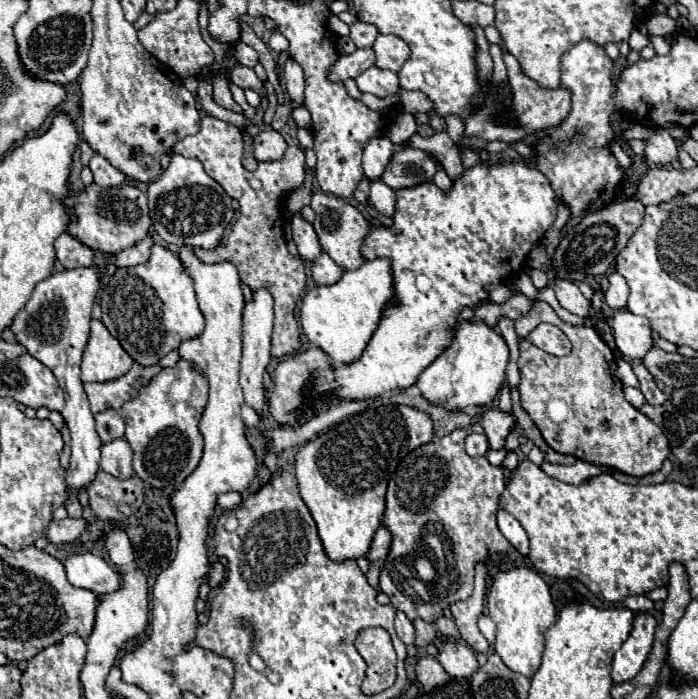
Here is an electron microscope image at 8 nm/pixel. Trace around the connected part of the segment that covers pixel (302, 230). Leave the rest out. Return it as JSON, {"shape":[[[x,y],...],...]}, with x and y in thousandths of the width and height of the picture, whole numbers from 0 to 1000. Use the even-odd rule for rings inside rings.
{"shape":[[[423,306],[417,312],[417,326],[420,326],[420,343],[426,349],[426,358],[428,358],[428,366],[437,372],[437,375],[448,375],[457,363],[460,363],[460,349],[454,343],[454,335],[451,329],[446,326],[443,318],[437,318],[431,312],[431,306]]]}

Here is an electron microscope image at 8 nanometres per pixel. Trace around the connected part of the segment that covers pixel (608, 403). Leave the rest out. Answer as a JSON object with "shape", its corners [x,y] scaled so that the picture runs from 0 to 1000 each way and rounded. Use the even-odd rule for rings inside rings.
{"shape":[[[772,429],[755,452],[738,461],[738,475],[744,481],[746,581],[792,644],[901,681],[924,681],[947,670],[950,658],[961,649],[958,632],[938,604],[895,572],[890,544],[872,529],[872,521],[884,521],[881,509],[850,469],[809,464],[784,432]],[[772,461],[801,466],[821,492],[818,506],[798,512],[761,492],[755,481]]]}

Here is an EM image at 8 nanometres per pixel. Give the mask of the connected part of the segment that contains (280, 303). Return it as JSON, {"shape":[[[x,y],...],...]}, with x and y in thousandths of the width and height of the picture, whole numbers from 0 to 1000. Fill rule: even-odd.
{"shape":[[[294,166],[288,172],[288,186],[277,195],[268,195],[256,200],[248,212],[248,220],[259,220],[268,226],[282,226],[291,232],[294,246],[311,258],[319,272],[337,283],[348,303],[334,320],[331,335],[322,340],[322,349],[291,358],[277,355],[279,366],[291,378],[311,378],[311,375],[331,375],[348,406],[354,406],[360,415],[383,412],[394,429],[394,458],[391,458],[391,478],[388,478],[388,509],[405,512],[411,506],[423,506],[434,489],[428,464],[423,458],[423,438],[437,418],[440,392],[437,378],[428,369],[420,369],[408,349],[408,332],[405,332],[405,286],[414,280],[414,275],[426,272],[437,258],[437,223],[434,215],[423,206],[417,206],[403,229],[371,235],[365,246],[357,246],[345,235],[348,223],[348,192],[340,180],[325,177],[314,169]]]}

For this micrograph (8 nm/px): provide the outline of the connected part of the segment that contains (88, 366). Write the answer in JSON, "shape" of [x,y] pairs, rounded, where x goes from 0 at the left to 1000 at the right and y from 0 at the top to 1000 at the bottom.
{"shape":[[[130,458],[130,481],[119,504],[116,544],[119,546],[153,546],[182,535],[191,524],[188,509],[176,504],[170,486],[165,486],[145,458]]]}

